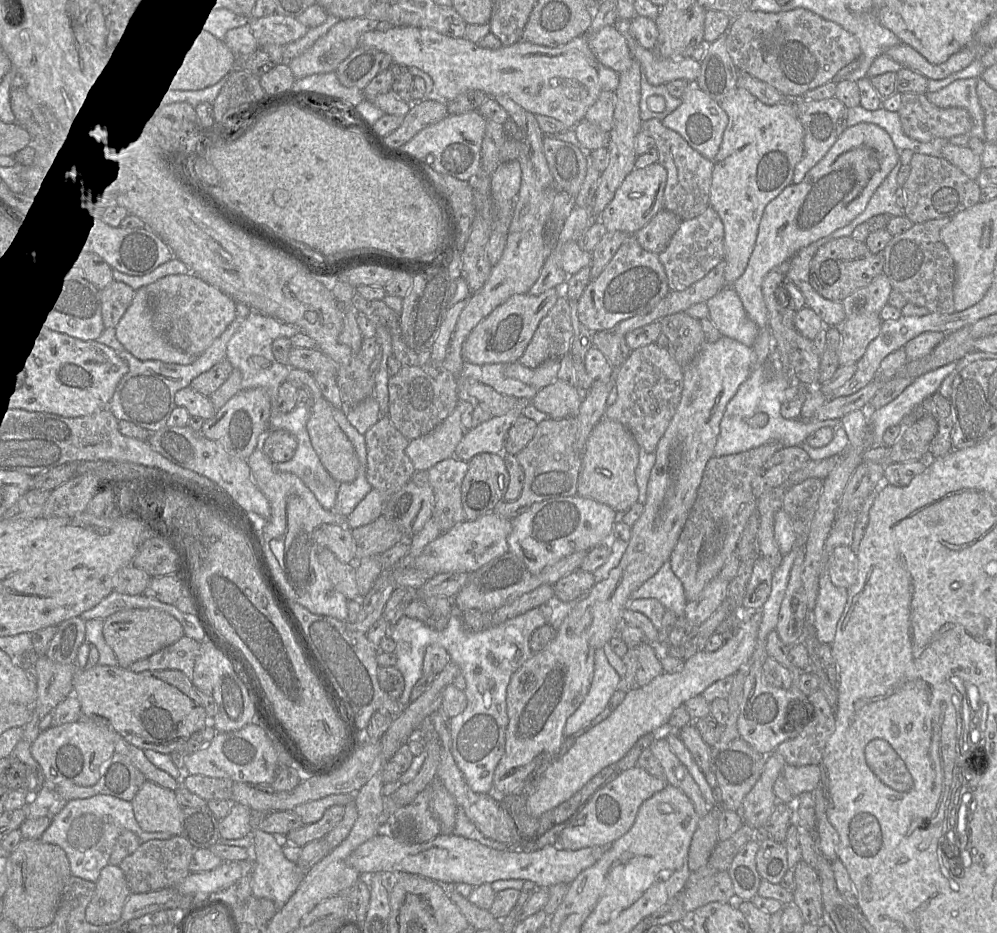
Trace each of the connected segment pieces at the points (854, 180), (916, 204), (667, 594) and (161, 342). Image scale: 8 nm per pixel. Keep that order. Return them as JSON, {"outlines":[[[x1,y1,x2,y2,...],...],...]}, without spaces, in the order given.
{"outlines":[[[858,123,839,134,826,155,800,183,789,184,766,205,747,267,732,284,746,314,758,328,768,328,762,295,765,275,789,261,800,249,846,226,861,214,899,159,899,151,883,128,873,123]],[[914,153,909,177,904,184,905,216,914,224,935,219,951,218,980,202,981,188,959,168,943,157]],[[667,560,658,572,649,578,641,587,634,591,631,599,655,598,661,602,666,610,672,611,677,617,685,616,687,599,684,594,684,587,680,579,673,573,671,563]],[[146,286,135,291,130,306,115,327,115,336,124,349,140,361,153,360,169,364,189,365,197,359,197,356,187,354,174,347,153,327]]]}

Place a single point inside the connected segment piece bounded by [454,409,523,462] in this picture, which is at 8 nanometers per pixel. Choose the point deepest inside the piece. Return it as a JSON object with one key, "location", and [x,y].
{"location":[489,437]}

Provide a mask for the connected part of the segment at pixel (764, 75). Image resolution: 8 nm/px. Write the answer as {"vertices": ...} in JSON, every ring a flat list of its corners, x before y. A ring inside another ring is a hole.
{"vertices":[[805,8,778,13,748,9,732,19,726,46,738,70,774,87,786,99,803,99,805,92,832,81,840,69,861,55,854,35]]}

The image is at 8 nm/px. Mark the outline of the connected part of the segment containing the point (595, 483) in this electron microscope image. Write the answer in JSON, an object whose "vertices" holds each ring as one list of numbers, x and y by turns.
{"vertices":[[603,417,595,424,586,442,577,495,605,504,616,512,626,512,638,502,635,475,638,462,639,445,632,433,621,423]]}

